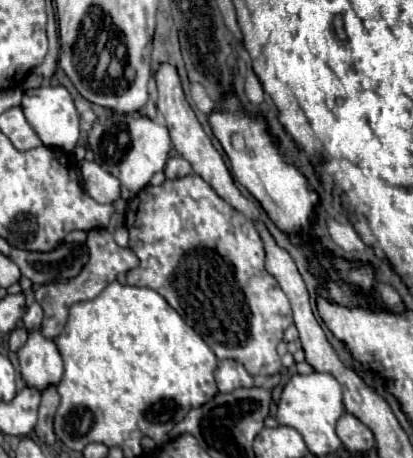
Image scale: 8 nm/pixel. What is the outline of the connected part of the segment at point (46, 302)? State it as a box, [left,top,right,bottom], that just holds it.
[35,228,139,338]

